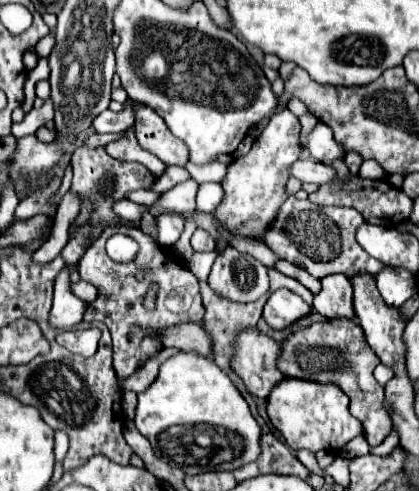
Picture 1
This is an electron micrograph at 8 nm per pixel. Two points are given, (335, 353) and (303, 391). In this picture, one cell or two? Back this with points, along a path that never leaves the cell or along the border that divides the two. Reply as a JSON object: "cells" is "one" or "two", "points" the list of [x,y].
{"cells":"two","points":[[284,377],[300,378],[301,380],[318,382],[319,384],[336,384],[349,396],[350,409],[354,416]]}

